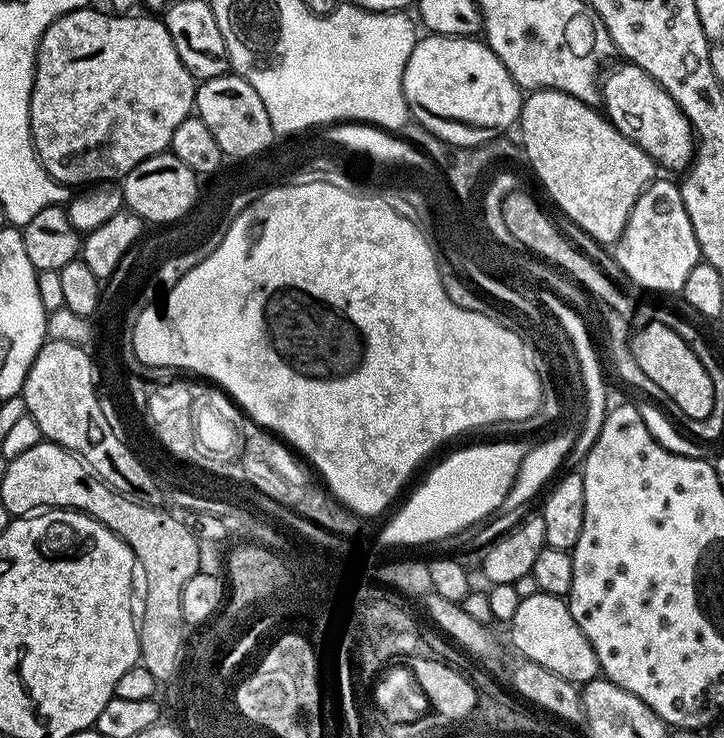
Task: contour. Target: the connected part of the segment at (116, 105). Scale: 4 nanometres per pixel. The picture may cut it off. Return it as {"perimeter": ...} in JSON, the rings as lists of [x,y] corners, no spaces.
{"perimeter":[[[85,6],[78,10],[74,10],[73,12],[68,12],[65,16],[59,16],[58,19],[42,34],[40,45],[36,51],[36,77],[32,79],[32,101],[30,102],[30,110],[28,111],[30,130],[32,131],[32,144],[36,148],[36,157],[40,159],[40,165],[45,168],[59,184],[87,186],[89,184],[98,184],[101,182],[119,181],[127,172],[134,170],[134,166],[138,166],[138,162],[146,162],[146,158],[156,156],[160,152],[169,151],[172,139],[174,138],[174,130],[178,130],[178,125],[180,125],[188,116],[193,115],[196,107],[196,86],[198,82],[190,74],[190,70],[186,70],[186,66],[182,66],[182,58],[178,58],[178,50],[174,50],[174,38],[170,38],[170,30],[166,30],[163,19],[156,17],[155,20],[155,18],[152,17],[155,15],[152,14],[144,14],[148,16],[132,16],[136,14],[113,14],[108,10],[103,11],[104,12],[99,12],[96,8]]]}

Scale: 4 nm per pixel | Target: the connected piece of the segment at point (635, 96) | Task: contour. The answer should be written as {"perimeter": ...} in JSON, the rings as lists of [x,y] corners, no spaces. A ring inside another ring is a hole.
{"perimeter":[[[620,62],[609,76],[607,73],[602,80],[602,112],[621,134],[630,138],[630,142],[639,146],[661,169],[669,168],[670,171],[680,174],[692,163],[696,137],[692,135],[690,122],[686,114],[682,114],[678,102],[674,102],[674,98],[670,98],[670,94],[666,94],[666,90],[662,90],[662,86],[658,86],[658,82],[650,78],[650,74],[646,74],[646,70],[627,62]]]}

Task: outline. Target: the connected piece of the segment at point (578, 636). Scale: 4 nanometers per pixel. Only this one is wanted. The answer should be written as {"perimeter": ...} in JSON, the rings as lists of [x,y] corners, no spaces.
{"perimeter":[[[545,592],[533,594],[531,598],[522,598],[518,602],[518,611],[510,621],[512,628],[512,644],[525,660],[544,666],[550,673],[569,680],[572,684],[583,686],[601,675],[600,663],[582,630],[578,630],[578,622],[574,622],[574,614],[570,614],[567,599],[551,596]]]}

